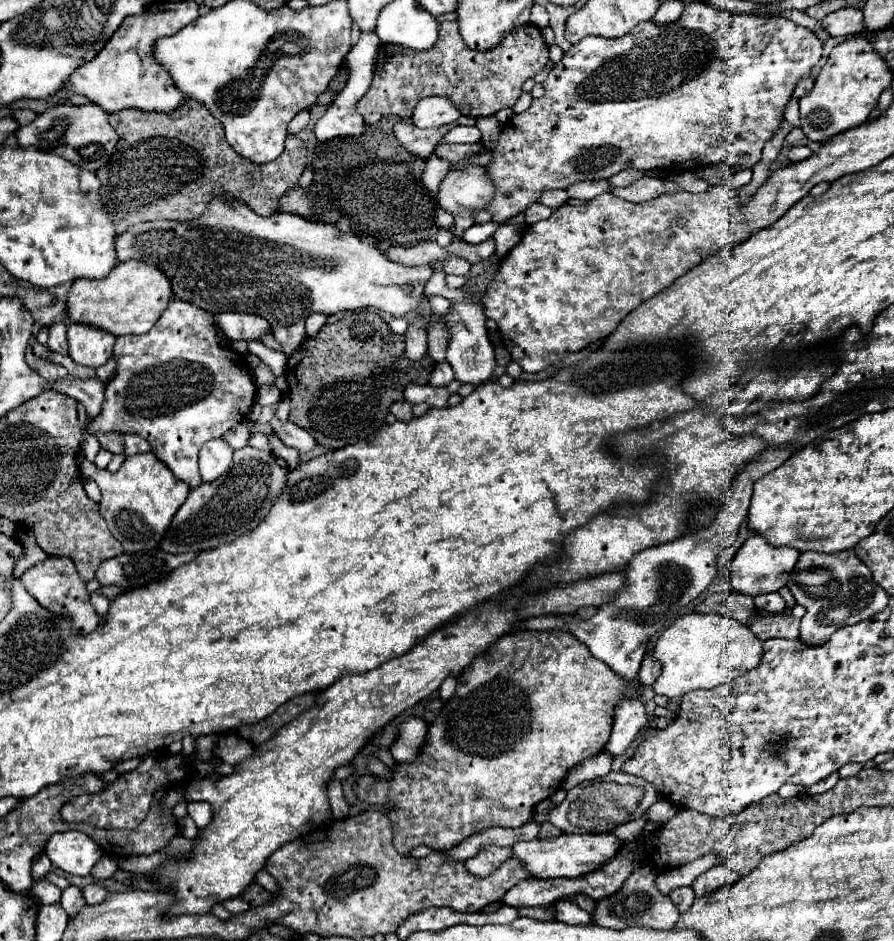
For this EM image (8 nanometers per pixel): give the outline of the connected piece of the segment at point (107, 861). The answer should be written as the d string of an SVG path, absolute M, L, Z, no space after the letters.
M103 856L99 860L99 864L95 864L95 868L91 870L91 874L97 878L97 880L105 880L105 878L111 878L113 874L117 872L117 862L109 856Z

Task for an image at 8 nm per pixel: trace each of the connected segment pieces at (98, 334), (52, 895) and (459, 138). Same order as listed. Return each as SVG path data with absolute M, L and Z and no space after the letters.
M79 322L69 324L67 340L69 340L69 356L77 364L91 368L103 366L111 358L115 344L115 336L111 336L109 332L101 332L101 328Z
M37 880L35 884L33 884L33 888L31 888L31 894L41 902L41 904L55 904L55 902L59 902L61 900L61 890L55 886L55 884L51 884L49 880Z
M455 126L443 136L443 144L473 144L481 140L481 132L475 126Z

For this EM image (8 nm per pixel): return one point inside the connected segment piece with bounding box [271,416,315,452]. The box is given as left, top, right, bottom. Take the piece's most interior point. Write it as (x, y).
(290, 434)

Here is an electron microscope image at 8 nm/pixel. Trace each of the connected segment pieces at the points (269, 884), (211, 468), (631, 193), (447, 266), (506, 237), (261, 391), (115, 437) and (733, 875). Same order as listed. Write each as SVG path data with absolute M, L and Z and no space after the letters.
M259 872L259 874L257 874L257 882L259 882L265 890L269 890L271 894L273 894L273 892L275 892L275 894L279 892L279 882L277 882L269 872Z
M223 438L203 444L203 448L199 450L201 480L213 482L215 478L219 478L229 468L231 456L233 456L233 450L229 448L229 444Z
M643 176L635 184L625 186L625 188L613 188L611 192L629 202L645 202L645 200L653 200L665 192L665 180L661 180L657 176Z
M449 258L443 262L443 272L446 275L463 276L469 272L469 268L471 268L471 264L463 258Z
M501 226L495 234L493 234L493 240L495 240L495 254L497 256L505 256L521 238L521 230L523 226L515 228L515 226Z
M259 386L255 394L255 402L265 406L265 404L275 404L281 400L281 392L275 386Z
M117 432L103 434L99 436L99 444L101 448L109 450L111 454L123 454L123 434L117 434Z
M719 864L719 866L713 866L711 870L703 872L695 882L693 882L693 890L695 890L695 896L707 896L723 886L729 886L733 884L735 880L739 878L739 874L725 866L725 864Z

